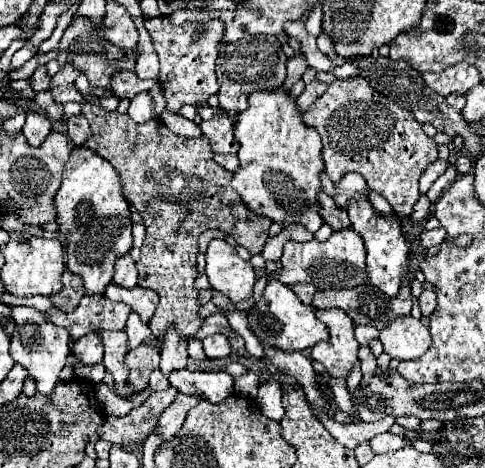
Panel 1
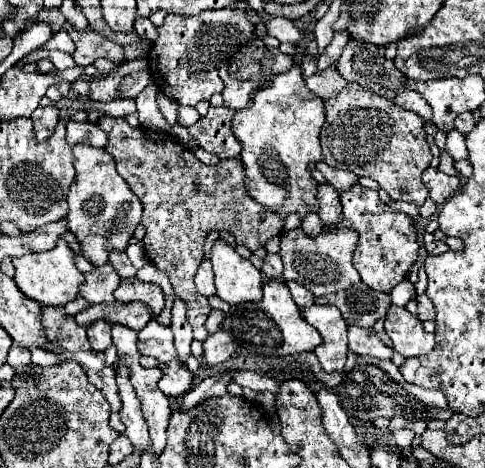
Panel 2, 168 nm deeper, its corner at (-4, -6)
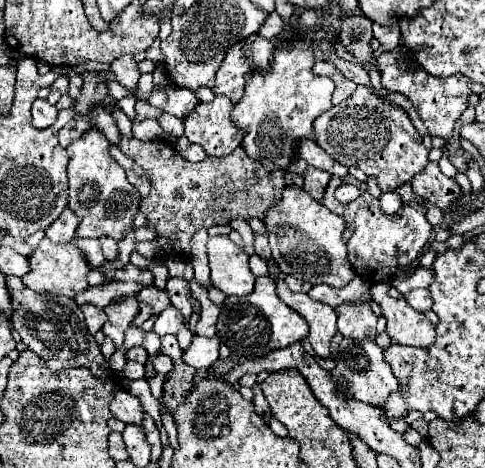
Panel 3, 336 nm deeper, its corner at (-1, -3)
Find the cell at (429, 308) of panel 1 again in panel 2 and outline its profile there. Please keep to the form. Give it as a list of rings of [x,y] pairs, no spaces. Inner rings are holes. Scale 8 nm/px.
[[[427,295],[417,297],[417,307],[419,307],[417,317],[421,321],[435,321],[435,309],[433,309],[433,303],[431,303],[431,299]]]

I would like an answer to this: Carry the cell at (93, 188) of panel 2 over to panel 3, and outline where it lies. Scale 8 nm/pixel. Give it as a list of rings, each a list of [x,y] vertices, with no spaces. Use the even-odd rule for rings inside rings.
[[[92,128],[86,136],[74,140],[66,150],[70,154],[68,162],[68,180],[70,180],[70,196],[68,208],[80,216],[80,224],[76,228],[76,238],[102,238],[110,236],[114,240],[122,240],[134,226],[132,220],[140,206],[140,194],[136,186],[126,180],[122,166],[110,156],[108,140],[98,130]]]

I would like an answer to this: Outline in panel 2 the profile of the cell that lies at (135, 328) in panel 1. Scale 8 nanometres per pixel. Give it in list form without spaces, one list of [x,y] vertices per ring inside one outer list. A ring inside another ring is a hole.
[[[151,319],[145,329],[141,329],[137,337],[137,347],[141,355],[151,355],[159,363],[177,359],[177,351],[173,347],[173,331],[169,331],[169,327],[159,325],[155,319]]]

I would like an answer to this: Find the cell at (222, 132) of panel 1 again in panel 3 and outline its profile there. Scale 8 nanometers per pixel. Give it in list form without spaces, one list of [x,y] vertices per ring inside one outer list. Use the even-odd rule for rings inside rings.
[[[216,96],[212,102],[200,102],[196,110],[184,118],[184,136],[202,146],[208,156],[226,156],[234,152],[242,134],[230,120],[232,102],[224,96]]]

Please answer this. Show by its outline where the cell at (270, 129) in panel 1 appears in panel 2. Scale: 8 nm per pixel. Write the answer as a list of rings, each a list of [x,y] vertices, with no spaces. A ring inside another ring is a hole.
[[[293,65],[289,71],[275,75],[271,85],[257,91],[247,107],[237,111],[231,121],[237,141],[243,145],[241,159],[249,195],[279,215],[295,211],[303,217],[309,205],[317,209],[317,183],[311,171],[323,159],[319,145],[319,133],[325,123],[323,103],[323,99],[305,87],[303,69]]]

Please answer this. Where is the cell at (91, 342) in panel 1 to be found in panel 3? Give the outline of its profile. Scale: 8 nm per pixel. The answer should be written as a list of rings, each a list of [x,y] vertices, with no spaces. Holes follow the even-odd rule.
[[[82,306],[82,312],[84,312],[84,318],[86,318],[86,326],[88,326],[88,332],[94,336],[96,332],[102,330],[104,322],[106,322],[106,314],[102,308],[96,308],[96,306]]]

